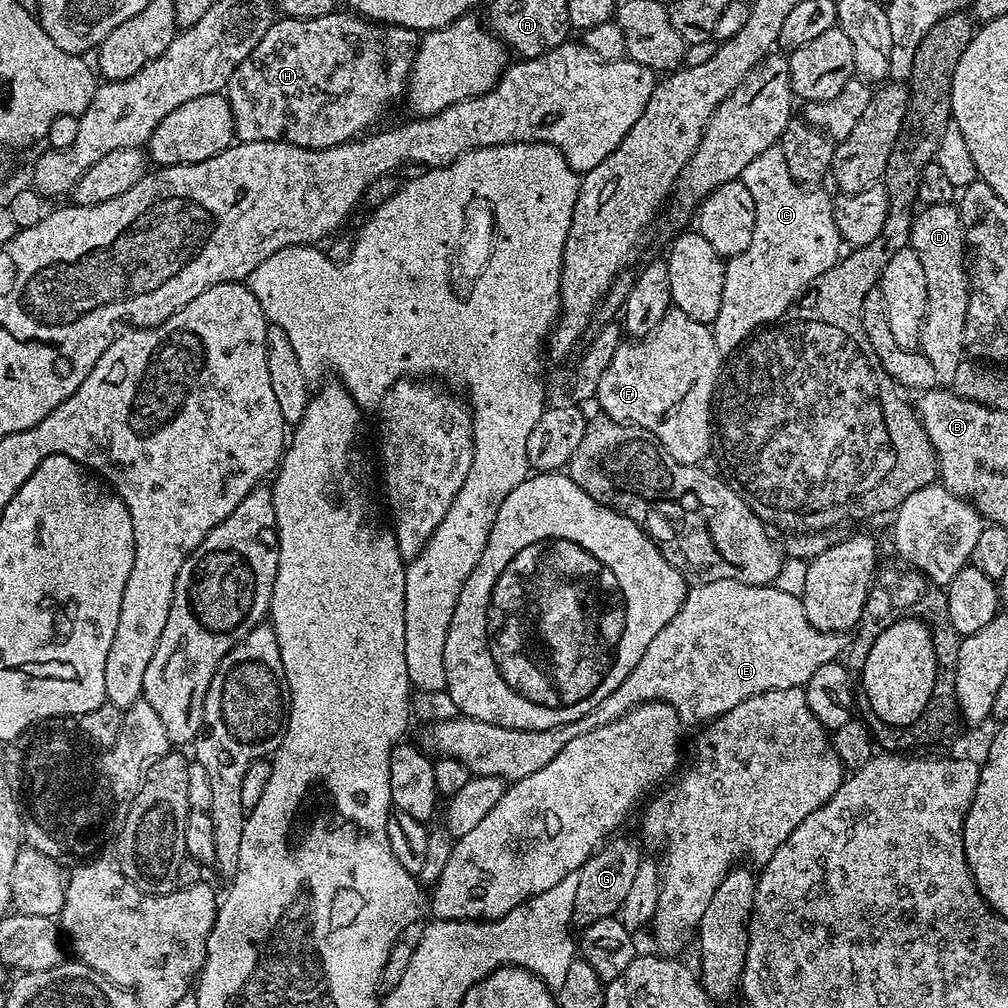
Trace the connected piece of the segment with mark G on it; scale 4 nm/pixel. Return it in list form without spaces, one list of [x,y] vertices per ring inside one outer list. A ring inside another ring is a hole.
[[[619,836],[609,839],[580,867],[572,923],[581,929],[589,928],[594,922],[607,916],[616,916],[622,906],[622,898],[626,898],[626,893],[634,883],[634,874],[638,874],[642,859],[640,848],[634,841]]]

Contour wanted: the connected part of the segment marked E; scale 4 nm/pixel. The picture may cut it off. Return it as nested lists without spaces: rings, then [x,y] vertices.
[[[737,582],[697,584],[696,587],[687,589],[678,614],[674,614],[672,621],[658,633],[654,642],[650,642],[646,654],[642,654],[638,666],[630,670],[622,686],[618,686],[618,690],[614,690],[614,694],[610,694],[610,698],[602,701],[590,714],[550,730],[514,730],[458,715],[452,720],[433,723],[427,729],[429,732],[425,734],[422,744],[437,757],[449,756],[462,762],[472,776],[501,776],[506,782],[515,782],[522,778],[530,778],[530,774],[538,774],[542,766],[554,762],[554,758],[558,758],[558,754],[579,735],[622,718],[629,710],[637,708],[640,704],[660,700],[675,710],[681,725],[704,726],[716,717],[734,710],[738,702],[754,694],[762,694],[766,690],[803,688],[814,674],[814,670],[818,670],[818,666],[839,661],[845,652],[846,640],[841,633],[820,632],[814,626],[810,626],[810,618],[806,618],[804,601],[799,596],[782,594],[782,590],[774,586],[743,585]]]

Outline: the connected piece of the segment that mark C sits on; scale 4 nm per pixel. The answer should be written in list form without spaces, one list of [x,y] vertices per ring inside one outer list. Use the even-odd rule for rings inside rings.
[[[779,146],[762,150],[740,176],[740,181],[754,198],[754,238],[742,254],[731,257],[724,266],[724,289],[718,318],[711,325],[712,337],[722,354],[735,353],[740,345],[761,326],[767,326],[783,317],[819,276],[826,274],[842,255],[840,231],[834,222],[833,197],[820,192],[819,187],[799,184],[790,178],[786,158]]]

